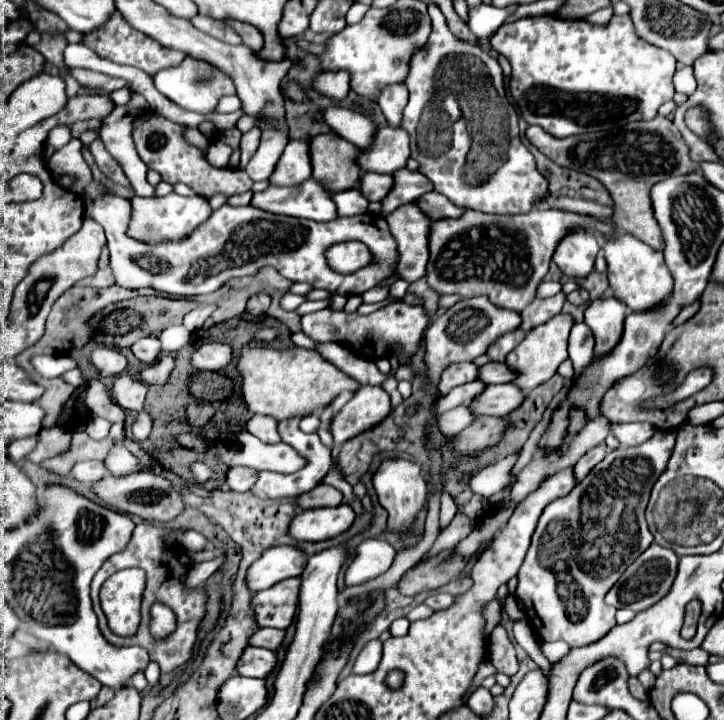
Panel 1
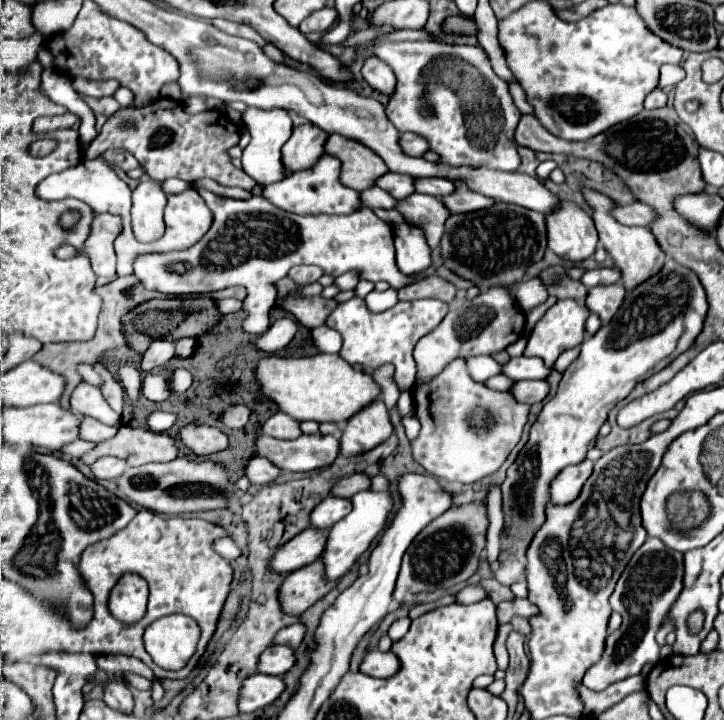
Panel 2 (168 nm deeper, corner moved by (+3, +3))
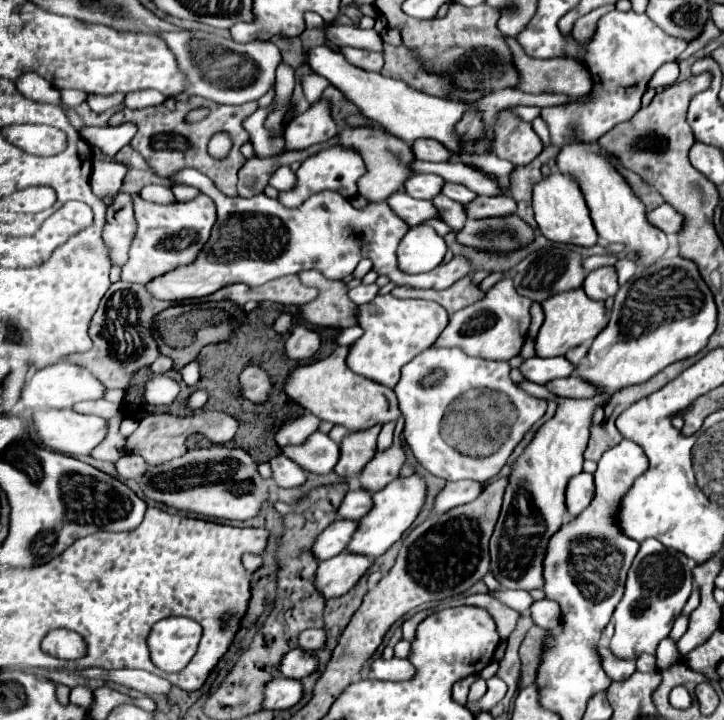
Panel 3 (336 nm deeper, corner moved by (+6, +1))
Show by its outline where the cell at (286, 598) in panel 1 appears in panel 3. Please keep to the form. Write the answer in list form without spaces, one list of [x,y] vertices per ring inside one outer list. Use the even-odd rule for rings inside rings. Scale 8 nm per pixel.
[[[342,552],[330,560],[320,562],[316,574],[316,586],[326,598],[336,598],[346,594],[356,582],[370,570],[372,558],[352,552]]]

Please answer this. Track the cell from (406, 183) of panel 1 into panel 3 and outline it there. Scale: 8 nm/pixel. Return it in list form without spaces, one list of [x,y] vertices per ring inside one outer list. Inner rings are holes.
[[[446,182],[446,188],[442,190],[442,194],[446,194],[448,198],[454,198],[456,202],[462,202],[462,204],[470,204],[478,194],[468,190],[464,184],[452,184],[452,182]]]

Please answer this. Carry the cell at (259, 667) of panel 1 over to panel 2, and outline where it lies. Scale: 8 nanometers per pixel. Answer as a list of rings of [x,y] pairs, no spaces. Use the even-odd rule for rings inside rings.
[[[271,646],[267,648],[257,662],[257,668],[261,674],[273,674],[273,676],[283,676],[291,666],[293,666],[293,650],[287,646]]]

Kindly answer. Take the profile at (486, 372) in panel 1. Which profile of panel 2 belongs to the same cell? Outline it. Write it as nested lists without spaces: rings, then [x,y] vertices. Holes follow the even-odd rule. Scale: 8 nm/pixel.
[[[511,358],[507,364],[503,364],[501,374],[511,380],[545,380],[553,368],[545,368],[541,358]]]

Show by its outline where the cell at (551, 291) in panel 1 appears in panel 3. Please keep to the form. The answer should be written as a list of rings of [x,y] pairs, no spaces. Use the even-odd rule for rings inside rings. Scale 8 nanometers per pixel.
[[[536,302],[536,304],[532,304],[532,308],[530,308],[530,314],[532,314],[530,338],[532,338],[532,340],[536,340],[536,334],[538,334],[538,330],[540,330],[542,322],[544,322],[544,314],[542,314],[542,310],[540,310],[540,304],[538,304],[538,302]]]

